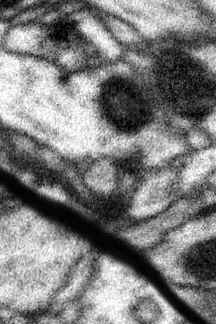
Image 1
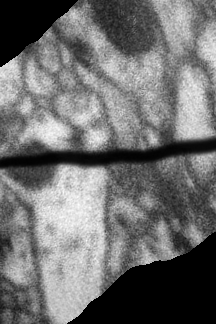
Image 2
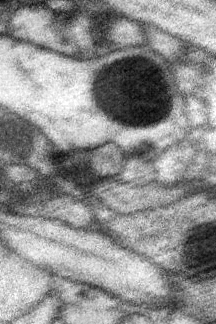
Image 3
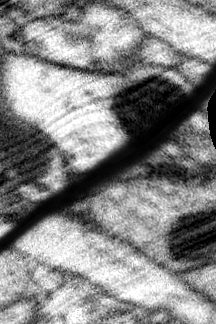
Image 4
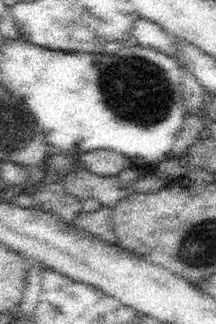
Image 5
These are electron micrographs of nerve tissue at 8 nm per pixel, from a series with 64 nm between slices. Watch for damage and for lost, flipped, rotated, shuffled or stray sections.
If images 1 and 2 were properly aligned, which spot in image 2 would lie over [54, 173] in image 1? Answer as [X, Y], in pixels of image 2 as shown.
[115, 171]

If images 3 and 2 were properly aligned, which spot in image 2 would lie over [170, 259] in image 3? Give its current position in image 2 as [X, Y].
[161, 60]

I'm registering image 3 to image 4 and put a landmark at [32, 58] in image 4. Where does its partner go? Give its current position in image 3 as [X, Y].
[18, 45]

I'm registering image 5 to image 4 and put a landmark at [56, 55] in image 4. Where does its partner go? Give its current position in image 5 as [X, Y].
[44, 34]

